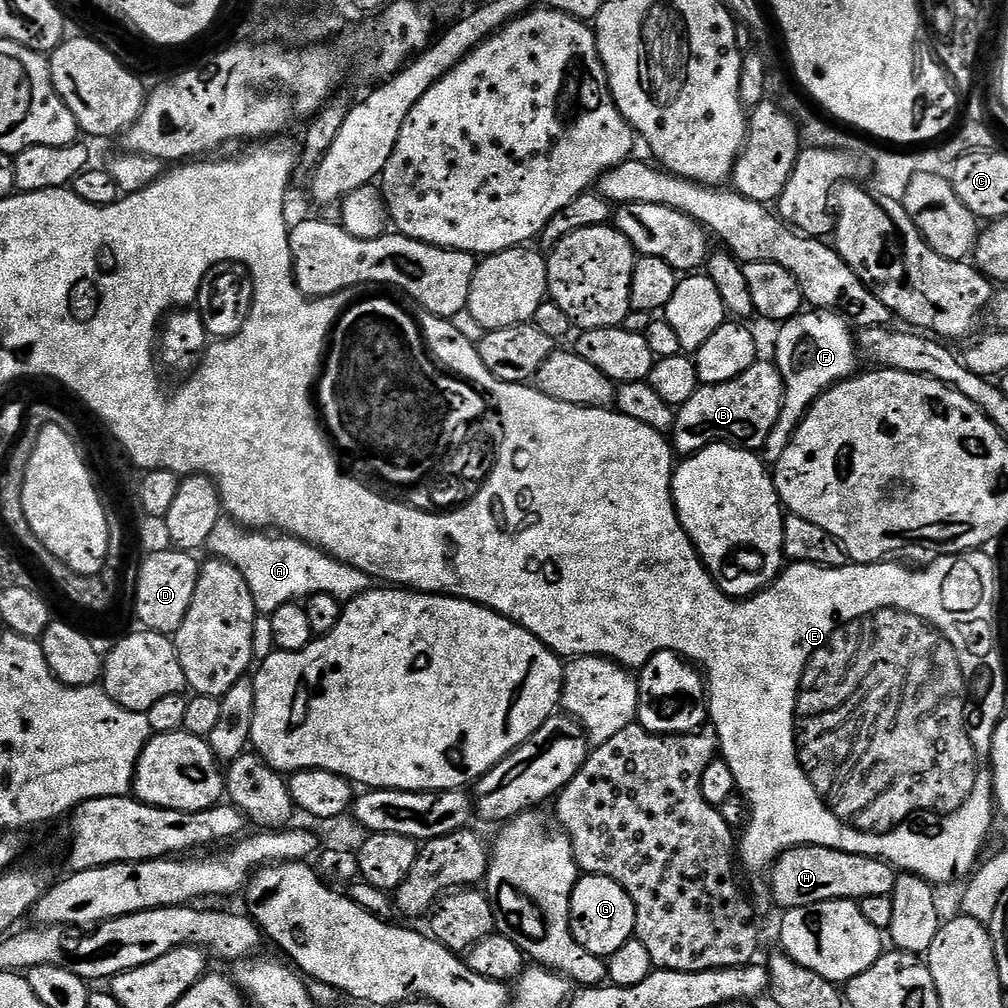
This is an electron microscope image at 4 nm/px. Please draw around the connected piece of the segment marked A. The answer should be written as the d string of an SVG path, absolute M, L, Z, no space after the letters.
M222 518L217 522L206 548L207 551L212 551L209 553L215 559L230 562L246 578L246 584L250 586L250 594L254 598L254 606L260 614L271 614L274 610L278 610L278 606L303 602L314 594L330 594L342 602L347 602L367 592L374 584L373 577L367 576L362 570L346 562L335 560L329 552L324 552L321 548L306 543L305 540L298 540L291 534L269 534L264 530L245 528L243 524L237 524L231 518Z

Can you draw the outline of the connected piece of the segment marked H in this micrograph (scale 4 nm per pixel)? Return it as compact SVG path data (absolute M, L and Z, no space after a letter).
M803 844L800 848L782 853L772 865L770 875L772 896L781 904L781 909L787 910L831 900L859 902L866 898L891 896L898 872L887 860L879 860L876 856L850 854L833 848Z

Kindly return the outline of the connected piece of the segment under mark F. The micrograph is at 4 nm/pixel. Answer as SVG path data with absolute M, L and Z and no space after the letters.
M804 310L799 316L783 321L779 328L774 363L782 374L784 405L778 414L778 422L774 422L774 430L770 430L762 449L763 459L768 462L782 458L786 446L815 400L825 390L841 384L857 371L858 340L849 321L839 311Z

